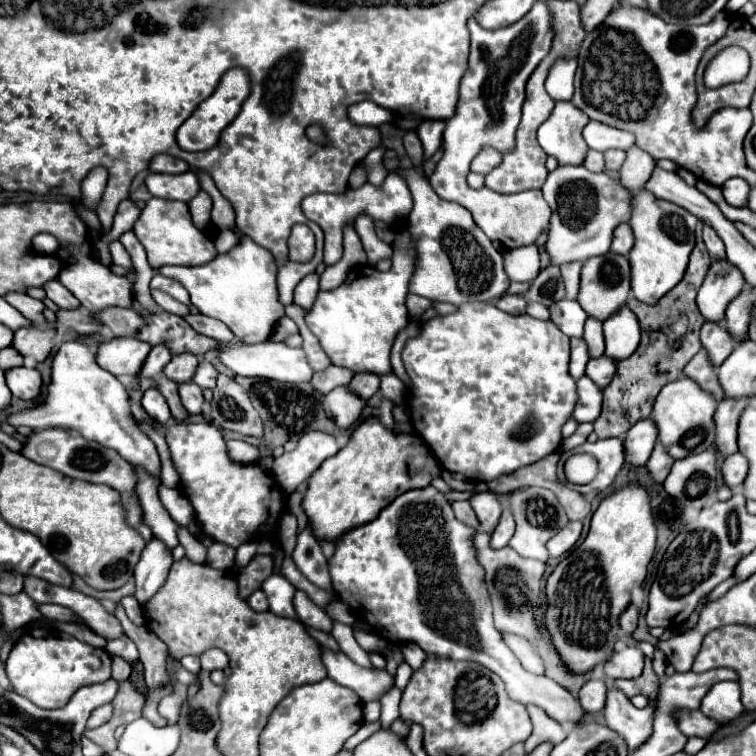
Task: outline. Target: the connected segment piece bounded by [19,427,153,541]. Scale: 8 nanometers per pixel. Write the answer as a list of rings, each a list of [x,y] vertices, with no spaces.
[[[39,429],[39,431],[33,431],[31,435],[27,435],[27,441],[23,443],[21,455],[25,455],[27,459],[39,463],[39,465],[47,465],[67,477],[73,477],[73,479],[83,479],[83,481],[89,481],[89,483],[107,483],[109,487],[117,489],[121,493],[121,499],[123,499],[123,505],[125,505],[125,511],[127,511],[127,523],[131,527],[135,527],[141,537],[145,541],[151,541],[153,535],[149,531],[149,527],[143,525],[141,521],[141,507],[137,505],[137,499],[135,499],[135,473],[133,473],[133,467],[129,467],[131,463],[127,463],[125,459],[121,459],[121,455],[117,455],[117,451],[113,449],[107,449],[107,447],[101,447],[99,443],[93,443],[89,439],[83,439],[81,435],[69,435],[65,429]]]

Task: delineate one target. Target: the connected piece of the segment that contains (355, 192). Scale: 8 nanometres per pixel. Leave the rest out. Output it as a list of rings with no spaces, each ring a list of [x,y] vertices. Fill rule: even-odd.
[[[389,173],[385,183],[381,187],[375,187],[371,183],[365,183],[361,189],[347,189],[343,195],[329,195],[329,193],[315,193],[303,199],[301,209],[305,213],[307,219],[315,221],[323,233],[325,233],[325,265],[333,265],[341,259],[343,253],[343,233],[341,227],[349,221],[349,219],[357,219],[359,213],[367,211],[373,219],[381,219],[389,225],[399,225],[407,219],[409,211],[411,211],[411,193],[409,187],[405,183],[405,177],[399,173]]]

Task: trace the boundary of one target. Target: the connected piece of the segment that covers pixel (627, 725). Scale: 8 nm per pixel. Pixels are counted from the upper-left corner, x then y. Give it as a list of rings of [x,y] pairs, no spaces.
[[[609,683],[607,703],[605,703],[605,721],[607,725],[617,731],[629,751],[635,751],[649,739],[653,733],[653,717],[655,717],[655,699],[649,697],[649,705],[645,709],[637,709],[631,705],[631,701]]]

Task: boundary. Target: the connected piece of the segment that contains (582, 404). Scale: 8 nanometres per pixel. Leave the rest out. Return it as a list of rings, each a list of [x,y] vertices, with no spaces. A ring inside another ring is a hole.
[[[583,375],[577,381],[577,391],[579,391],[579,403],[573,411],[573,417],[579,419],[589,419],[595,421],[601,413],[601,405],[603,405],[603,389],[597,387],[587,375]]]

